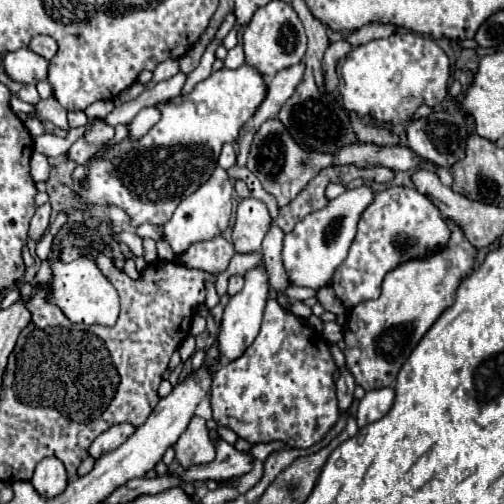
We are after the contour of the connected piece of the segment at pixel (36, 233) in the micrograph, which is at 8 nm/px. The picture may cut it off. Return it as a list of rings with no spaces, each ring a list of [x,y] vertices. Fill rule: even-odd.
[[[44,203],[44,205],[40,205],[36,209],[36,213],[34,213],[32,221],[30,221],[30,233],[28,233],[34,241],[38,241],[44,235],[44,231],[48,229],[48,225],[50,225],[50,213],[52,213],[50,203]]]

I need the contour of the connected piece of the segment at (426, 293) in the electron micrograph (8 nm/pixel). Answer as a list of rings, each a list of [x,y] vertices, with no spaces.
[[[452,225],[448,249],[430,255],[424,261],[402,263],[384,277],[382,295],[378,299],[362,301],[352,309],[344,333],[344,355],[346,367],[354,375],[356,385],[364,391],[394,387],[396,375],[406,357],[440,317],[440,313],[454,303],[460,279],[472,271],[474,253],[476,249],[466,241],[462,231]]]

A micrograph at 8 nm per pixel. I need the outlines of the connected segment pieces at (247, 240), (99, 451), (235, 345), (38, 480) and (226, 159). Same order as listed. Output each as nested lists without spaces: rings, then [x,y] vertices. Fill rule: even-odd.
[[[248,197],[238,203],[236,209],[236,223],[232,231],[232,243],[238,253],[252,253],[258,251],[262,239],[270,229],[272,217],[264,201]]]
[[[130,423],[112,425],[110,429],[106,429],[106,433],[98,435],[98,437],[94,439],[94,443],[90,445],[90,455],[92,455],[94,459],[98,459],[100,455],[104,455],[104,453],[108,453],[108,451],[118,449],[134,431],[136,431],[136,427],[130,425]]]
[[[258,267],[258,269],[248,271],[244,275],[244,281],[246,281],[244,289],[236,293],[234,297],[230,297],[230,303],[226,305],[224,315],[222,315],[222,325],[218,333],[218,351],[220,351],[222,361],[238,359],[254,343],[254,337],[258,335],[258,329],[260,329],[264,305],[268,299],[268,275],[264,267]]]
[[[56,457],[42,459],[36,465],[36,471],[30,483],[38,493],[42,493],[42,497],[56,497],[58,493],[62,493],[68,485],[68,477],[62,461],[58,461]]]
[[[226,143],[226,145],[222,147],[222,153],[220,153],[220,159],[218,159],[218,165],[220,165],[222,169],[230,169],[230,167],[234,167],[234,163],[236,163],[234,147]]]

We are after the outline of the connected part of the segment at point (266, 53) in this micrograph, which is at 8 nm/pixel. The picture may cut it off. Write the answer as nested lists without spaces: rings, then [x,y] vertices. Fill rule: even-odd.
[[[270,1],[262,9],[258,9],[252,21],[246,25],[242,43],[246,51],[246,63],[256,67],[264,77],[274,77],[278,71],[300,63],[306,53],[304,25],[294,13],[292,5],[284,1]]]

